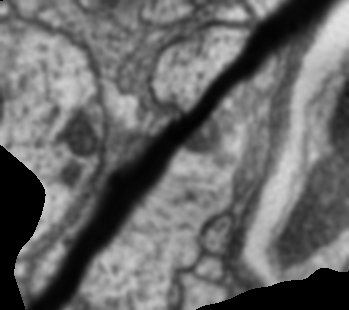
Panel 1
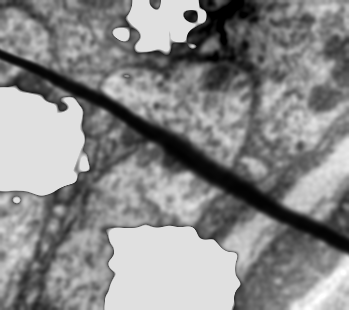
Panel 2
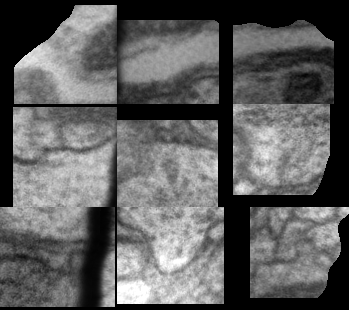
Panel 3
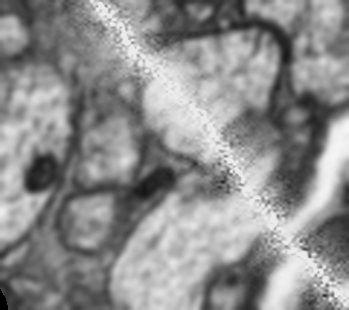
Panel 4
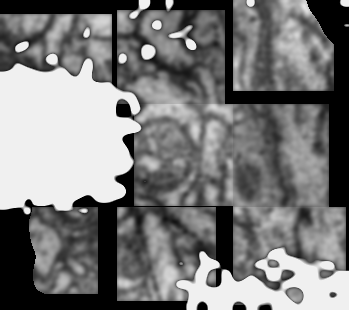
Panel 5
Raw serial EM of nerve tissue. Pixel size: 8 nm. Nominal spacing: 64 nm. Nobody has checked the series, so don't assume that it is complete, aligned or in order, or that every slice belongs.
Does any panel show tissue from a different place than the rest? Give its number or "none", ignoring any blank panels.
5

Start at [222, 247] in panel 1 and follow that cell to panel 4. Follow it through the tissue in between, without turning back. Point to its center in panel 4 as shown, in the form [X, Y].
[227, 294]

